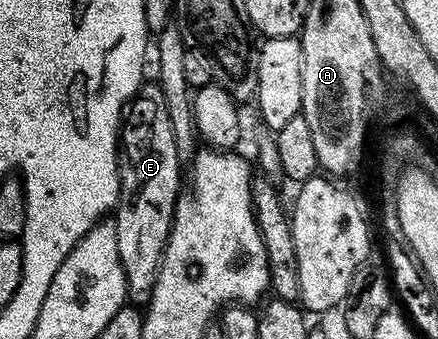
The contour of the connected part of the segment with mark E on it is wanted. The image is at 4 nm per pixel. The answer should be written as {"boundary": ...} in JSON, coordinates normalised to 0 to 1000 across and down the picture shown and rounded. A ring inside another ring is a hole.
{"boundary":[[[324,245],[285,313],[272,381],[272,493],[276,558],[267,575],[267,611],[253,646],[263,667],[263,714],[272,714],[272,767],[290,832],[290,873],[306,900],[338,900],[354,855],[368,764],[395,676],[395,640],[404,634],[404,581],[418,563],[418,475],[400,442],[400,383],[390,383],[390,336],[381,336],[381,289],[372,283],[365,245]]]}

